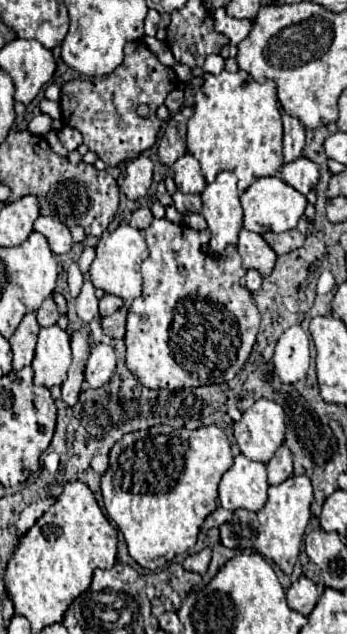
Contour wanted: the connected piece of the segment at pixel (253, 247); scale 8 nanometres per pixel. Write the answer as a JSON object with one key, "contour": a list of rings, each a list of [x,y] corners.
{"contour":[[[240,230],[238,234],[238,252],[242,258],[242,266],[258,270],[262,276],[268,276],[276,264],[276,252],[268,246],[268,242],[250,230]]]}

